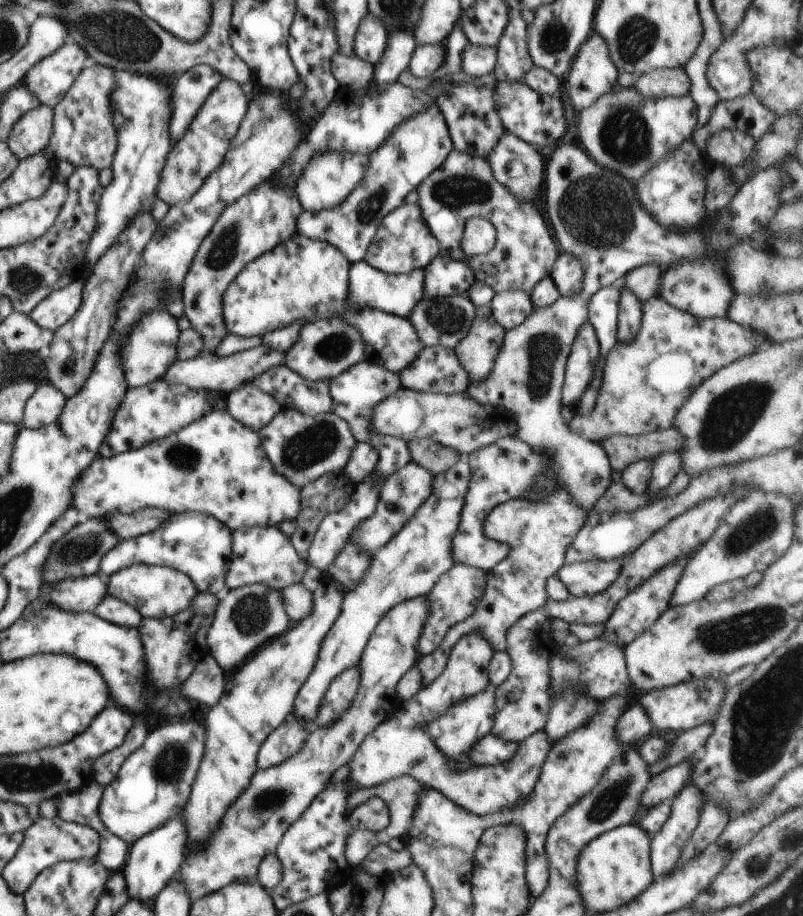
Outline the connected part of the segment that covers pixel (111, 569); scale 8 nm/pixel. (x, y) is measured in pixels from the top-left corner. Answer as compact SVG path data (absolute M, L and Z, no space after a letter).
M186 511L175 513L162 528L119 543L107 552L100 561L99 573L105 579L111 574L133 564L160 565L172 567L192 579L199 592L222 594L226 588L225 578L232 556L232 530L213 516Z

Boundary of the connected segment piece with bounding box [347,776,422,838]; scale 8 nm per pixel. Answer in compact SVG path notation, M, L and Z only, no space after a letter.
M399 776L370 788L358 787L356 790L351 788L347 805L350 809L355 809L367 800L382 799L388 807L389 818L394 820L394 832L396 826L400 824L400 838L402 838L402 834L411 827L420 792L422 792L420 782L416 782L412 776Z

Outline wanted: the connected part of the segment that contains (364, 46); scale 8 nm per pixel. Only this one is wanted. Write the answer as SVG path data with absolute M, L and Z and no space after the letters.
M370 12L366 13L356 31L356 42L354 43L356 56L361 61L375 65L386 50L388 37L389 34L382 19Z

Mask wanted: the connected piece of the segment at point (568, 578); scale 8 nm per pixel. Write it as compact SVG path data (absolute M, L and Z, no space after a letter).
M591 560L564 564L560 578L572 597L592 596L604 592L616 582L621 571L621 560Z

